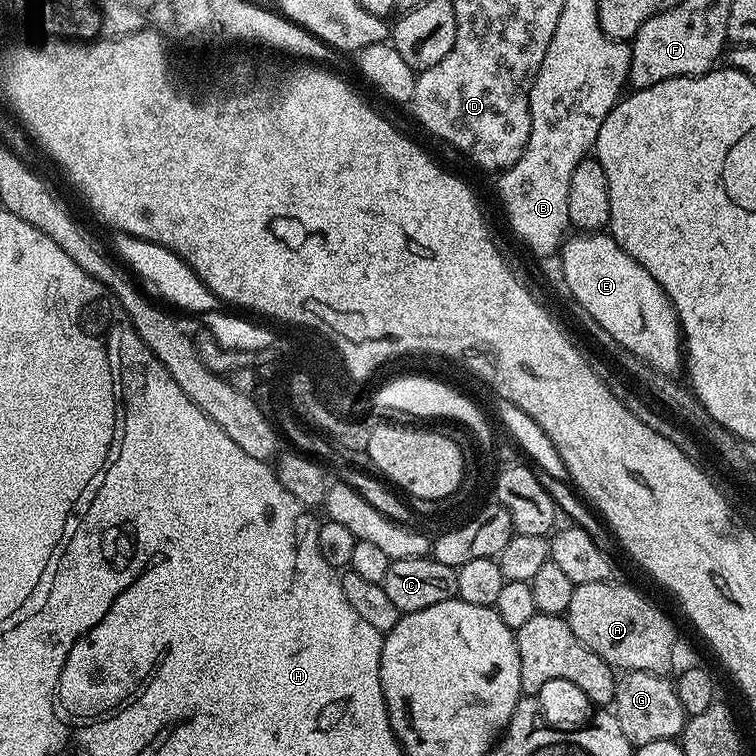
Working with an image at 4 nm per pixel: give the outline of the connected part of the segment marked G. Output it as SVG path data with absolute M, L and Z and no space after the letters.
M629 672L619 677L614 713L626 738L636 748L659 740L676 740L683 733L686 713L682 702L678 702L675 683L668 678L655 672Z

